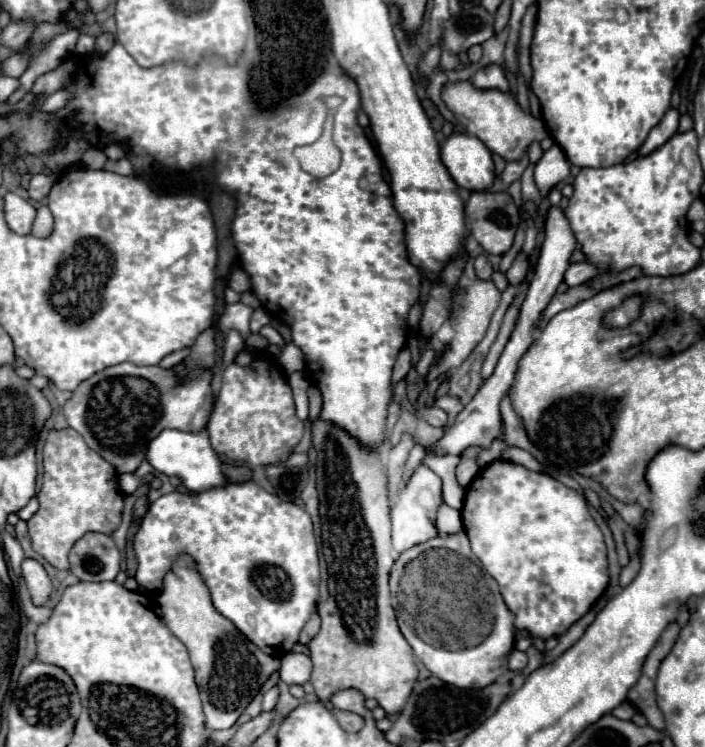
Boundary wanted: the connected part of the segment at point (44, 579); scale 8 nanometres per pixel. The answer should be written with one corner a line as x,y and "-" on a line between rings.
25,559
21,569
23,569
23,577
25,577
25,583
27,583
27,589
31,593
33,603
35,605
45,605
49,595
51,595
51,589
53,589
47,571
35,559

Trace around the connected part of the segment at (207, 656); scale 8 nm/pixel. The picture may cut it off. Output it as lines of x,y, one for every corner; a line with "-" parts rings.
187,553
179,555
165,573
159,607
167,627
189,649
207,729
229,729
259,693
263,683
279,669
279,659
263,653
247,637
243,639
243,633
213,607
209,587
197,571
195,559

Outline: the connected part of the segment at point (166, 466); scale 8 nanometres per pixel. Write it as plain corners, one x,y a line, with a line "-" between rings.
163,429
155,439
147,445
147,461
161,473
169,477
179,477
181,483
189,491
205,491
211,487
223,487
225,477
221,473
221,461
219,455
211,449
209,435
205,431
201,433
187,433
179,429

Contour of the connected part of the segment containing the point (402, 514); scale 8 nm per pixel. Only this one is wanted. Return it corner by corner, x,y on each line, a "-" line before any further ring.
421,463
407,481
405,489
399,493
395,507
391,509
392,542
395,551
403,553
415,543
423,543
431,539
431,535
437,535
435,513
439,503
441,503
441,479
427,465

